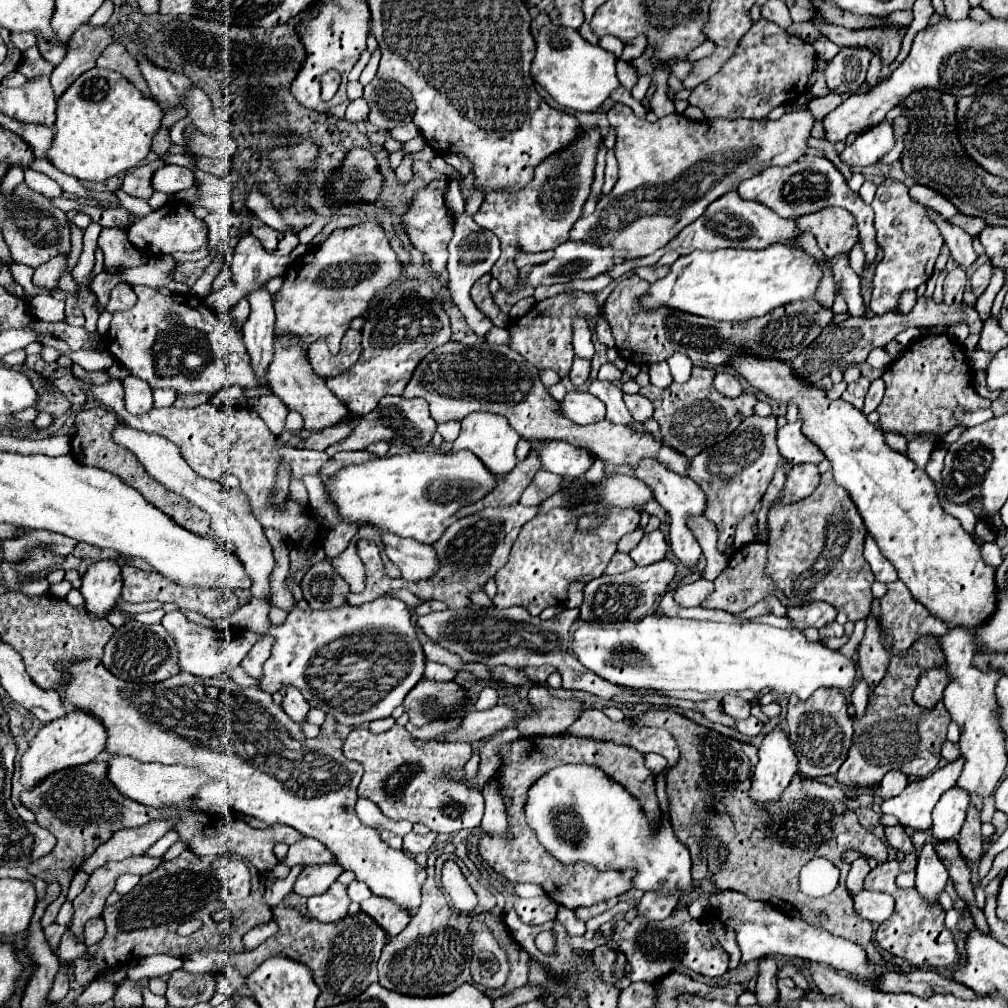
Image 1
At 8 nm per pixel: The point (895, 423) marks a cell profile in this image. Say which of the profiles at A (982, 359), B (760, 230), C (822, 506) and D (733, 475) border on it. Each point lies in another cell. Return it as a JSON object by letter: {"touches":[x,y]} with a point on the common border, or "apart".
{"A":{"touches":[969,364]},"B":"apart","C":"apart","D":"apart"}

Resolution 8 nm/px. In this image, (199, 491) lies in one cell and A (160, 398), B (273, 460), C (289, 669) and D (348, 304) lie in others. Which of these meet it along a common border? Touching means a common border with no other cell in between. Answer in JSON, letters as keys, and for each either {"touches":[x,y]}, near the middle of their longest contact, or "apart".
{"A":"apart","B":{"touches":[173,445]},"C":{"touches":[270,650]},"D":"apart"}

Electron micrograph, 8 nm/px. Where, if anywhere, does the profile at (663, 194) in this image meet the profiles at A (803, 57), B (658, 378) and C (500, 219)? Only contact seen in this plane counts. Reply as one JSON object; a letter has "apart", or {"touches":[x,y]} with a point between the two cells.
{"A":{"touches":[735,118]},"B":"apart","C":{"touches":[572,227]}}

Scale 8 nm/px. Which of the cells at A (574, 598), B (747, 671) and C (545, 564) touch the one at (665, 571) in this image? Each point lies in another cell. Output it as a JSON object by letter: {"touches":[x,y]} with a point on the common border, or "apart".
{"A":{"touches":[582,596]},"B":{"touches":[618,622]},"C":{"touches":[593,578]}}

